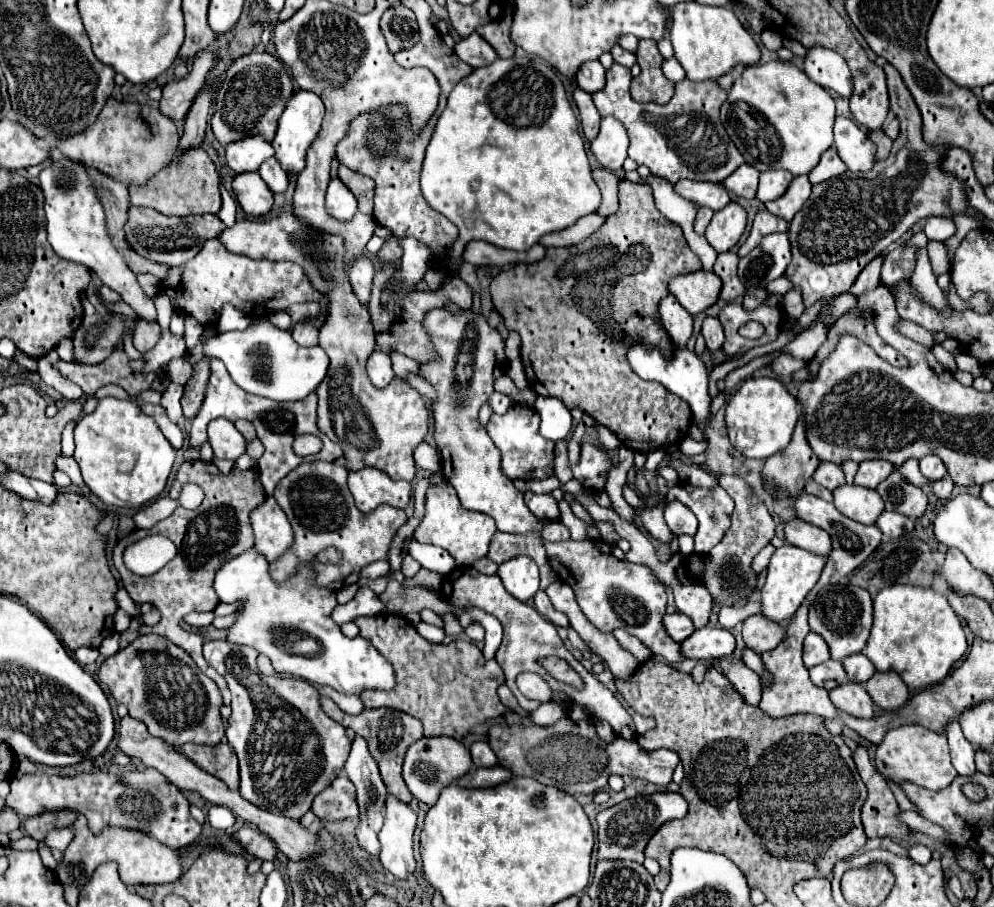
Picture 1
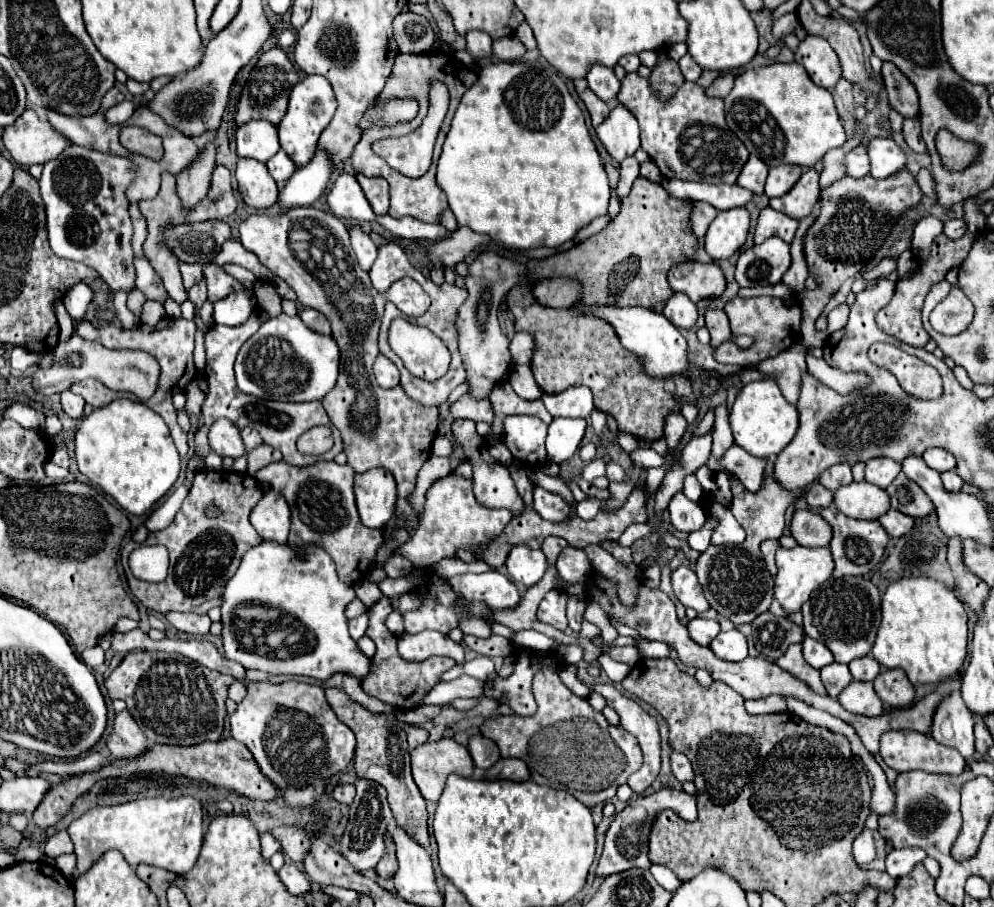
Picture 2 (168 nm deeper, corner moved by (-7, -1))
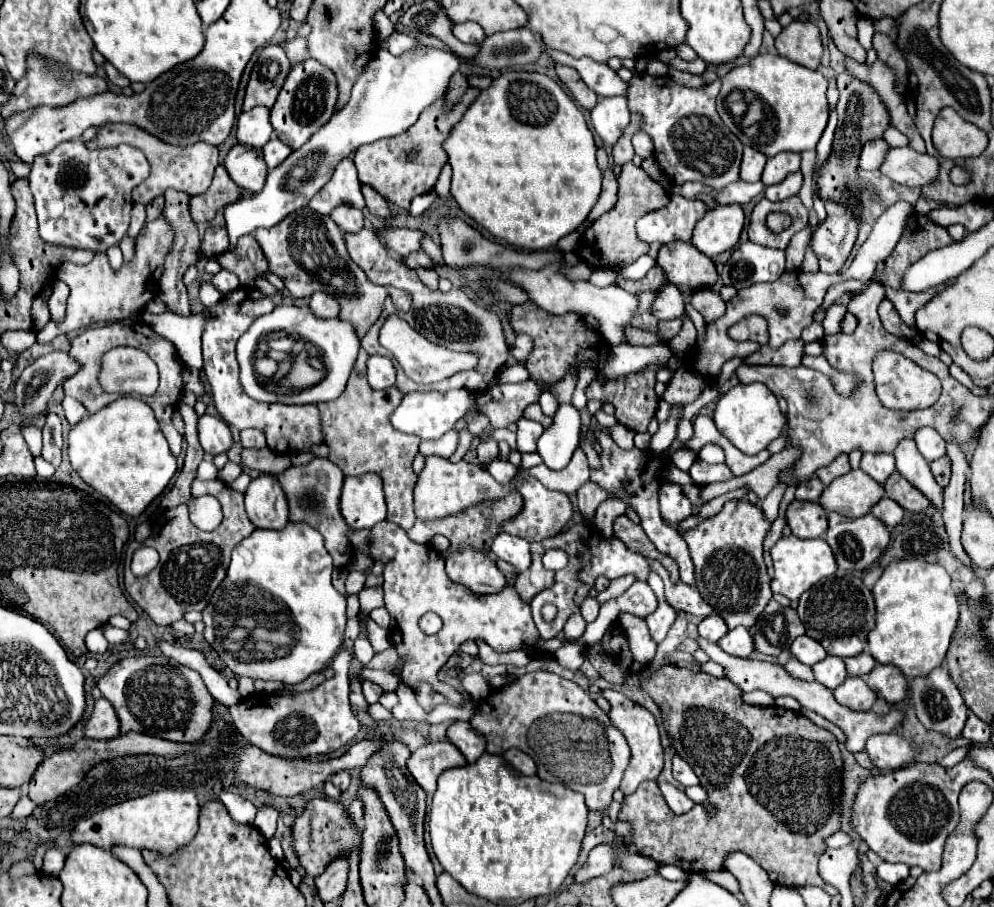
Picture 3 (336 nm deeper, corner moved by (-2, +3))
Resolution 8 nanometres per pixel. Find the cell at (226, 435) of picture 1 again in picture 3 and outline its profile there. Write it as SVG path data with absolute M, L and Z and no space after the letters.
M207 413L201 415L197 423L197 431L199 431L199 443L203 451L209 455L225 453L233 445L233 435L229 431L229 425L219 417Z

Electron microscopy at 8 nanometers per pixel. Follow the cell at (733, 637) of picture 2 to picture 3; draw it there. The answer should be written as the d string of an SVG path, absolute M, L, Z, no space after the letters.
M737 627L737 629L731 629L725 639L721 639L717 643L725 653L729 655L735 655L735 657L751 657L751 653L755 651L755 643L753 643L753 637L751 633L745 629L745 627Z

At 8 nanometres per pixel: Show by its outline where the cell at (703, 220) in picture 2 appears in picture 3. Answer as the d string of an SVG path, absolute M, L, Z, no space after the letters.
M671 195L669 205L647 213L637 221L637 237L643 243L669 243L673 239L691 239L695 223L705 215L707 207L697 199Z

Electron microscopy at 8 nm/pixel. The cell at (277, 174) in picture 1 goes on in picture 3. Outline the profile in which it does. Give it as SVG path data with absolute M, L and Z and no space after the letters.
M273 135L269 139L269 143L263 147L263 157L265 157L267 167L273 169L273 167L277 167L277 163L283 163L289 157L289 151L291 151L291 147L285 145L283 141L279 141L277 135Z

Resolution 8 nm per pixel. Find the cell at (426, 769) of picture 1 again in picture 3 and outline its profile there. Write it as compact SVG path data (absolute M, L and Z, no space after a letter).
M449 741L427 743L411 753L407 767L415 781L425 789L425 793L435 793L437 779L443 771L465 765L465 757L461 751Z

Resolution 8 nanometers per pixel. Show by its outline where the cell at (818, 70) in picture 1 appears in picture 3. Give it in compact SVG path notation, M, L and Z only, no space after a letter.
M791 21L783 27L781 35L775 39L775 47L779 55L807 67L817 69L821 63L821 35L817 25L805 21Z

